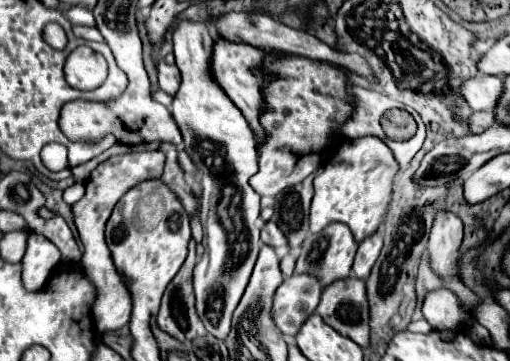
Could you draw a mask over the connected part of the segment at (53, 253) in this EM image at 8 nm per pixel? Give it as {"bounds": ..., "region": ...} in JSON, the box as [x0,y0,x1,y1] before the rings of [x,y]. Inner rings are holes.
{"bounds":[21,231,61,291],"region":[[[29,231],[25,255],[21,259],[23,287],[27,291],[41,289],[47,283],[47,279],[51,275],[51,269],[59,263],[59,259],[61,259],[59,249],[49,239]]]}

